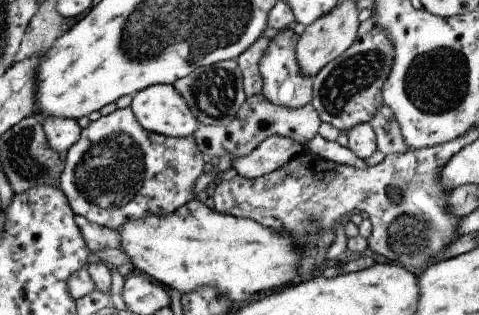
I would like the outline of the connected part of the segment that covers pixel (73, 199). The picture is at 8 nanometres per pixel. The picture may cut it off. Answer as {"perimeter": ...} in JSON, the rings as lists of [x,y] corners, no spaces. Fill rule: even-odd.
{"perimeter":[[[131,106],[102,116],[82,129],[80,139],[68,150],[64,171],[60,174],[60,188],[66,194],[70,208],[89,222],[112,230],[124,228],[128,220],[144,220],[146,216],[166,216],[188,204],[196,197],[196,182],[209,171],[209,160],[203,155],[194,136],[172,138],[148,132],[136,120]]]}

